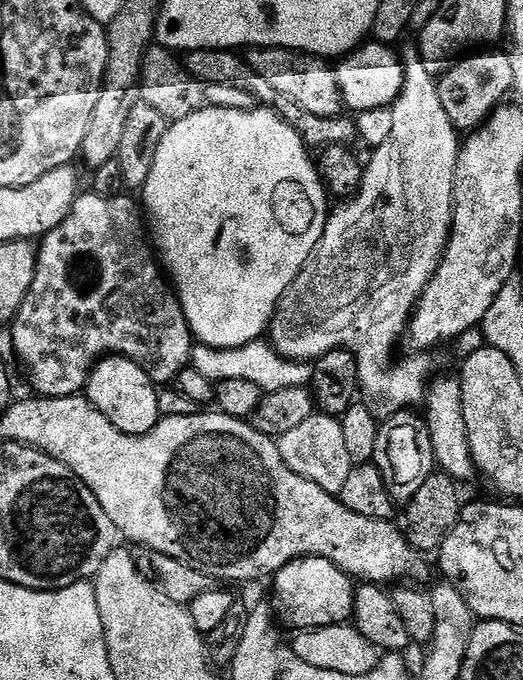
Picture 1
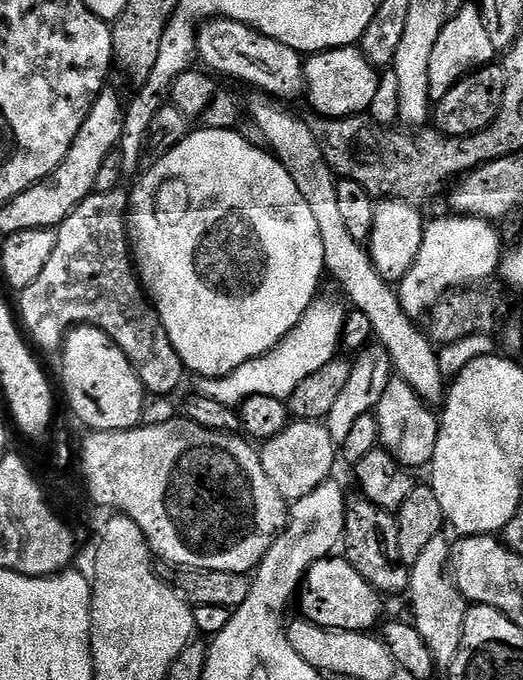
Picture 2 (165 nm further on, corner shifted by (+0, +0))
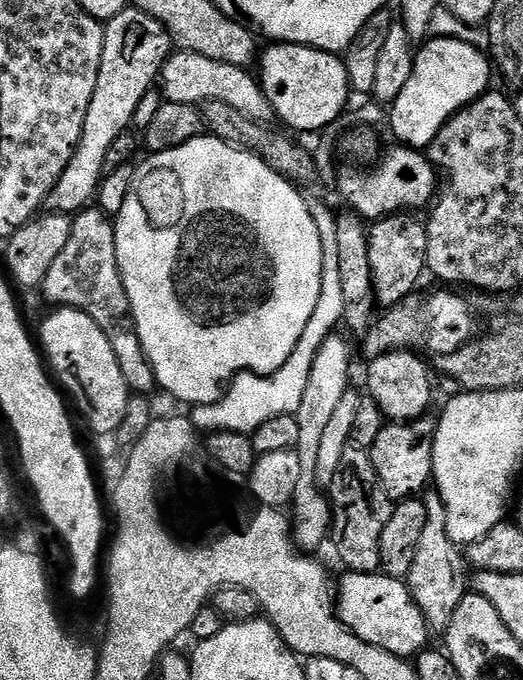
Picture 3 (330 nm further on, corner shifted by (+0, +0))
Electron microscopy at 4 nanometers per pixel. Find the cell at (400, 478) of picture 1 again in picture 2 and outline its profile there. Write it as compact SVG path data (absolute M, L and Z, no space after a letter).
M393 378L382 394L382 402L374 409L380 431L380 444L406 469L427 469L434 458L434 446L438 446L440 422L437 413L408 385L405 380Z

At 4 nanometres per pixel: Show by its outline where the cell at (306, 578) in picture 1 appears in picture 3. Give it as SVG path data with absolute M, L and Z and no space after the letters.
M348 572L338 580L338 595L335 597L336 610L340 620L362 642L378 646L395 656L414 658L429 647L430 629L422 610L408 593L403 580L395 580L375 572Z

